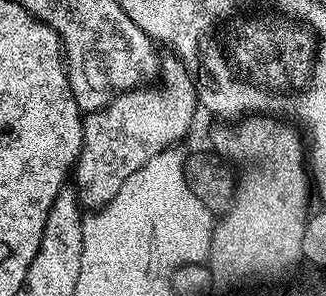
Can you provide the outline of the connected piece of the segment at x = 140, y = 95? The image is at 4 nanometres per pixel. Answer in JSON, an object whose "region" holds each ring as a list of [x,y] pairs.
{"region":[[[184,78],[181,79],[167,84],[166,87],[159,88],[158,91],[149,91],[153,89],[122,91],[114,95],[113,100],[105,107],[88,112],[84,116],[81,128],[83,133],[81,155],[77,159],[75,168],[75,179],[77,175],[75,196],[77,203],[82,208],[93,207],[92,209],[100,209],[106,207],[111,201],[111,197],[115,197],[115,193],[123,185],[123,181],[127,177],[131,177],[131,173],[135,173],[135,169],[139,169],[144,165],[157,151],[180,144],[180,139],[188,133],[189,126],[193,123],[193,114],[199,111],[197,92]]]}

